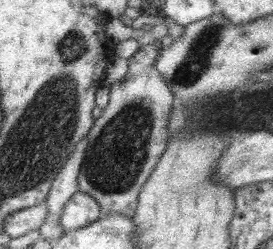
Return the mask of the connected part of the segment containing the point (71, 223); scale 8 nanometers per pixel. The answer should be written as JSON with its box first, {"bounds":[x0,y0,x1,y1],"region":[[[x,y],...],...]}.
{"bounds":[59,191,101,231],"region":[[[77,191],[64,205],[59,221],[64,231],[71,231],[82,228],[89,222],[94,222],[100,216],[100,212],[101,210],[94,198]]]}

